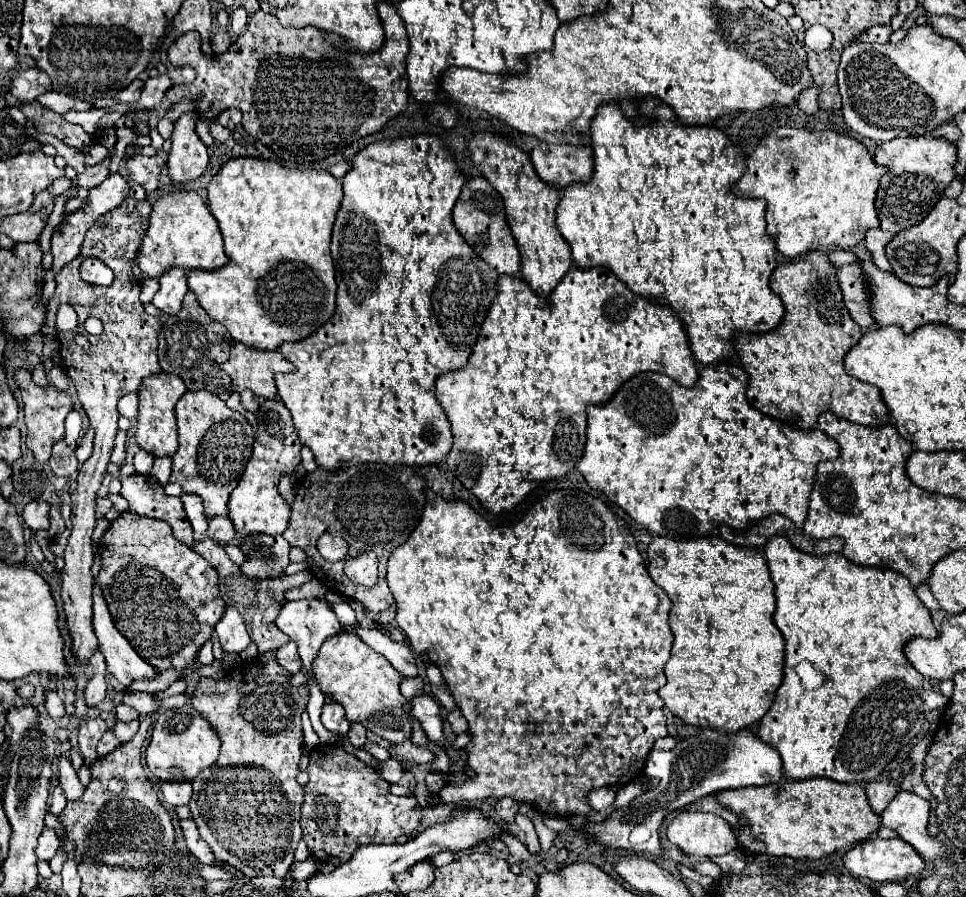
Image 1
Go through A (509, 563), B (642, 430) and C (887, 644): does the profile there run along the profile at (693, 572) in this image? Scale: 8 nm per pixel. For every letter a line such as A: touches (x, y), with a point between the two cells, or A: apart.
A: touches (669, 626)
B: touches (683, 539)
C: touches (779, 630)

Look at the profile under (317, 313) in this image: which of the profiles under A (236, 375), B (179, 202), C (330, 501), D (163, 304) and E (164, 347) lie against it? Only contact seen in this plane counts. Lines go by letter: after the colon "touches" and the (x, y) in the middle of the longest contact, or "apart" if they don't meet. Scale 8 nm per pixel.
A: touches (254, 349)
B: touches (222, 241)
C: apart
D: touches (186, 279)
E: touches (209, 315)

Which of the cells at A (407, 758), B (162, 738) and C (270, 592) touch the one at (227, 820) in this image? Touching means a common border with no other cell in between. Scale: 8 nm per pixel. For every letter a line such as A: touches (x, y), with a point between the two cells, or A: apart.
A: apart
B: touches (213, 730)
C: touches (266, 653)

